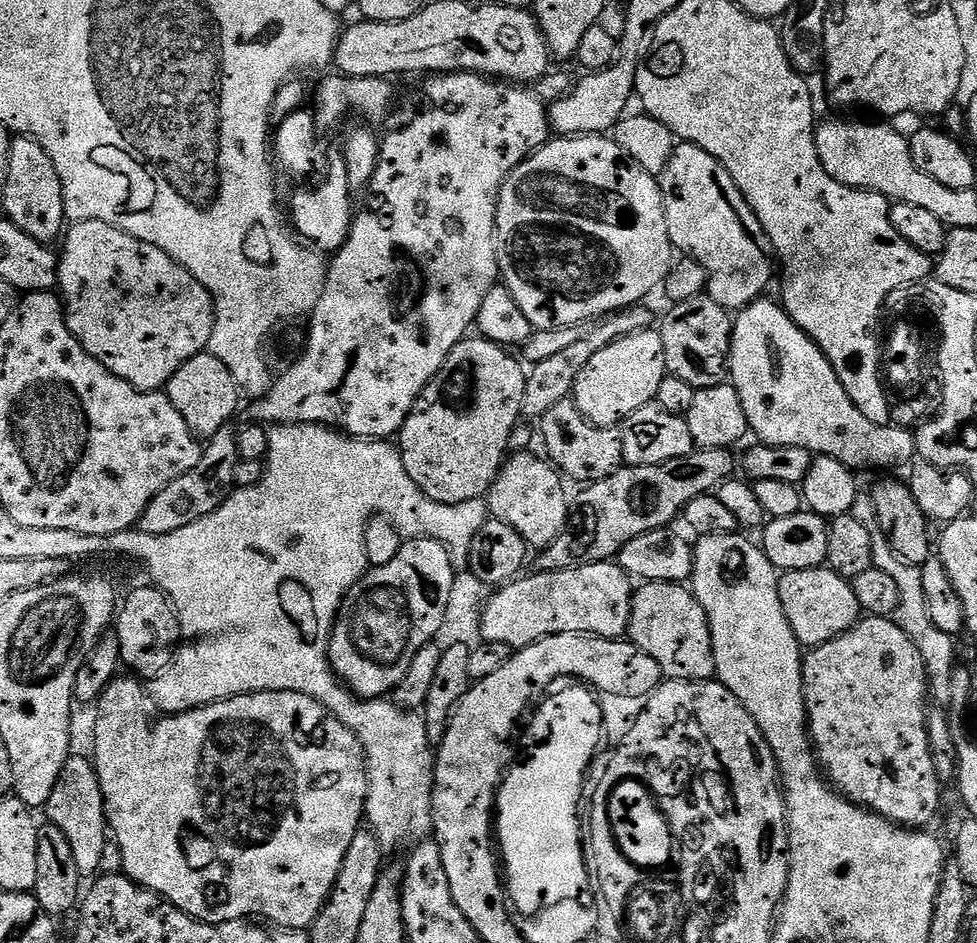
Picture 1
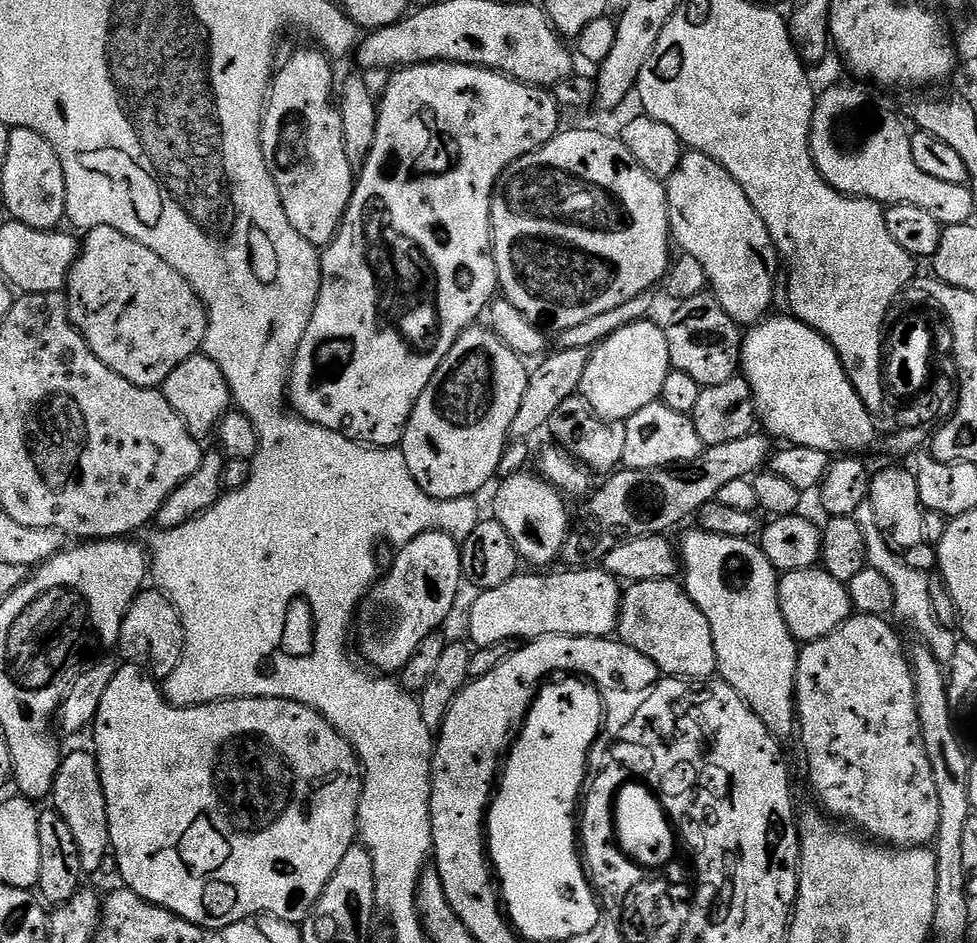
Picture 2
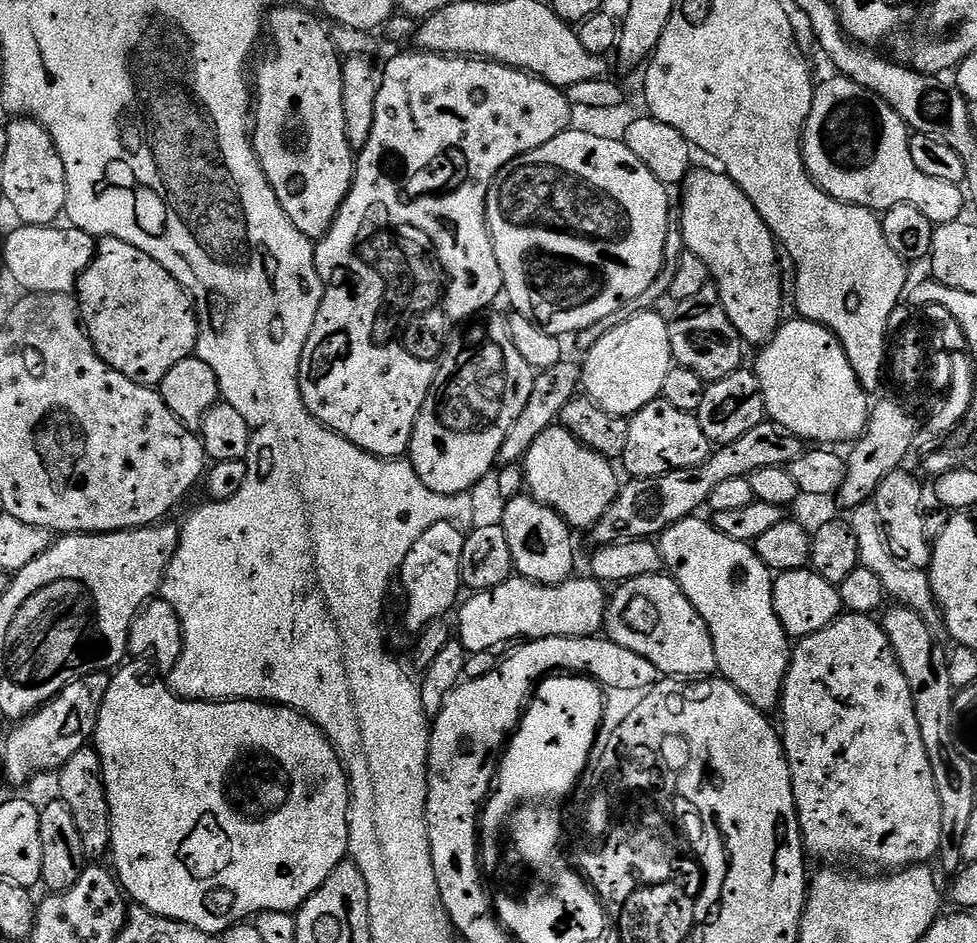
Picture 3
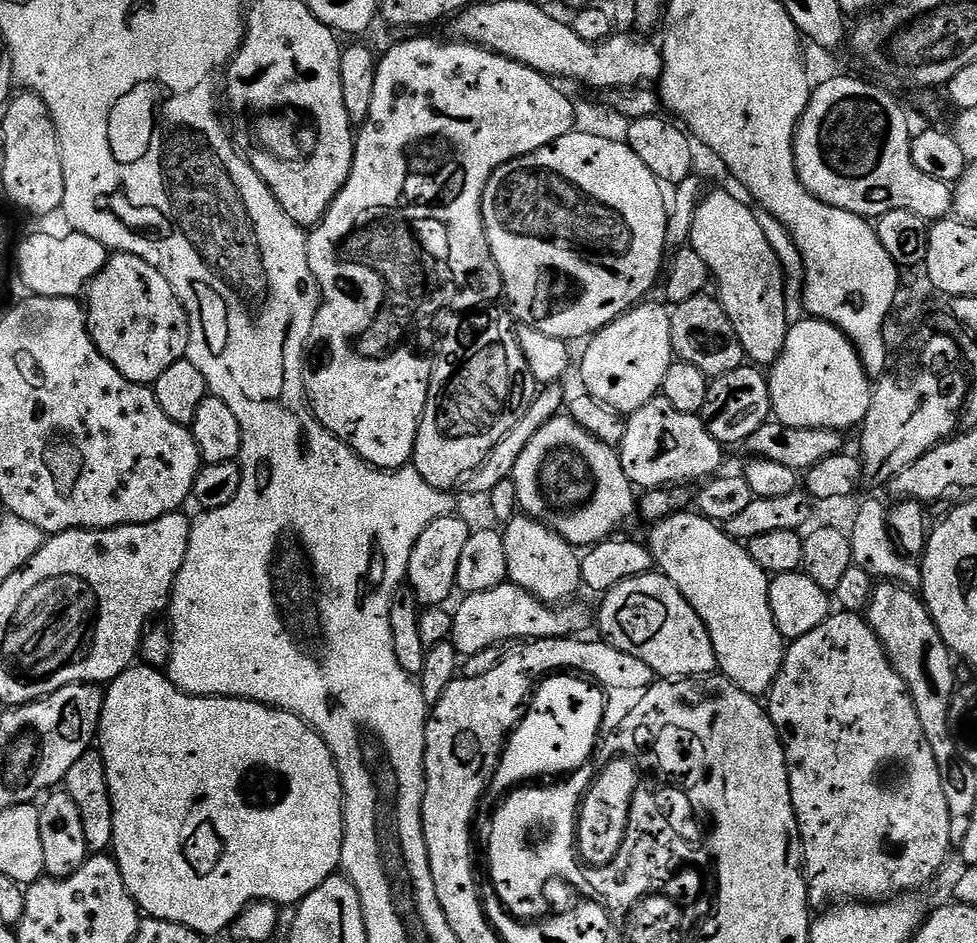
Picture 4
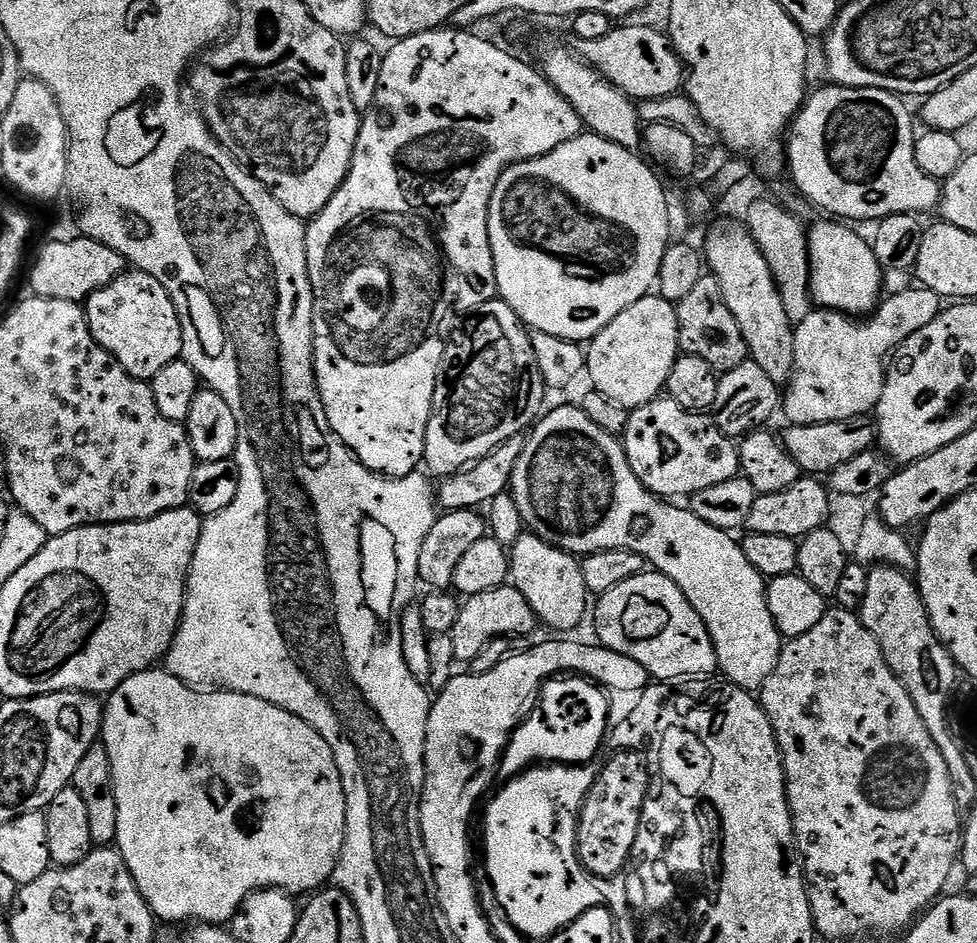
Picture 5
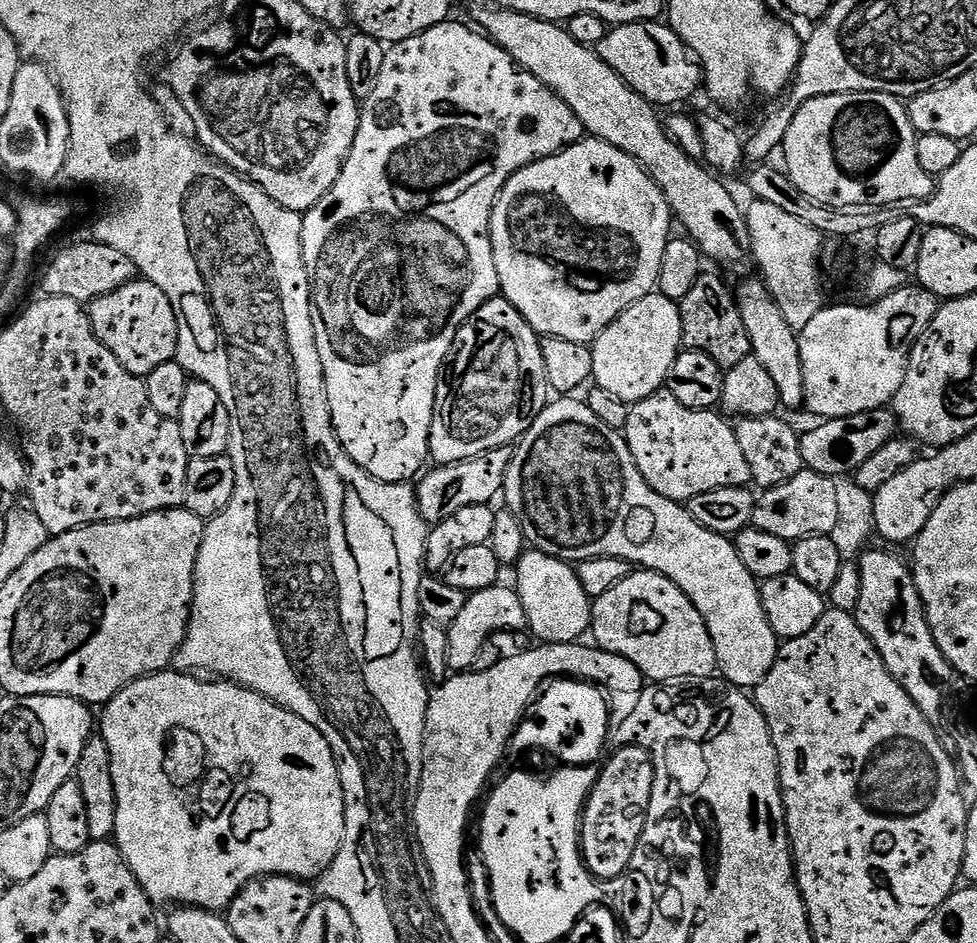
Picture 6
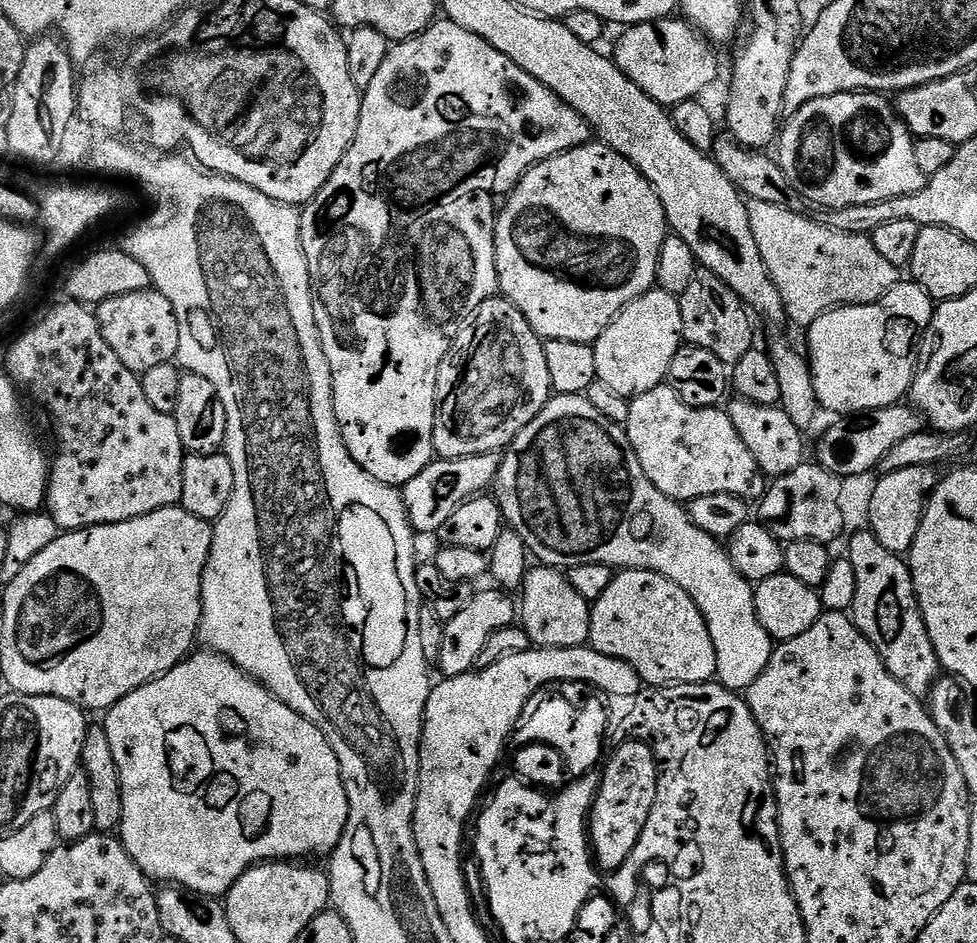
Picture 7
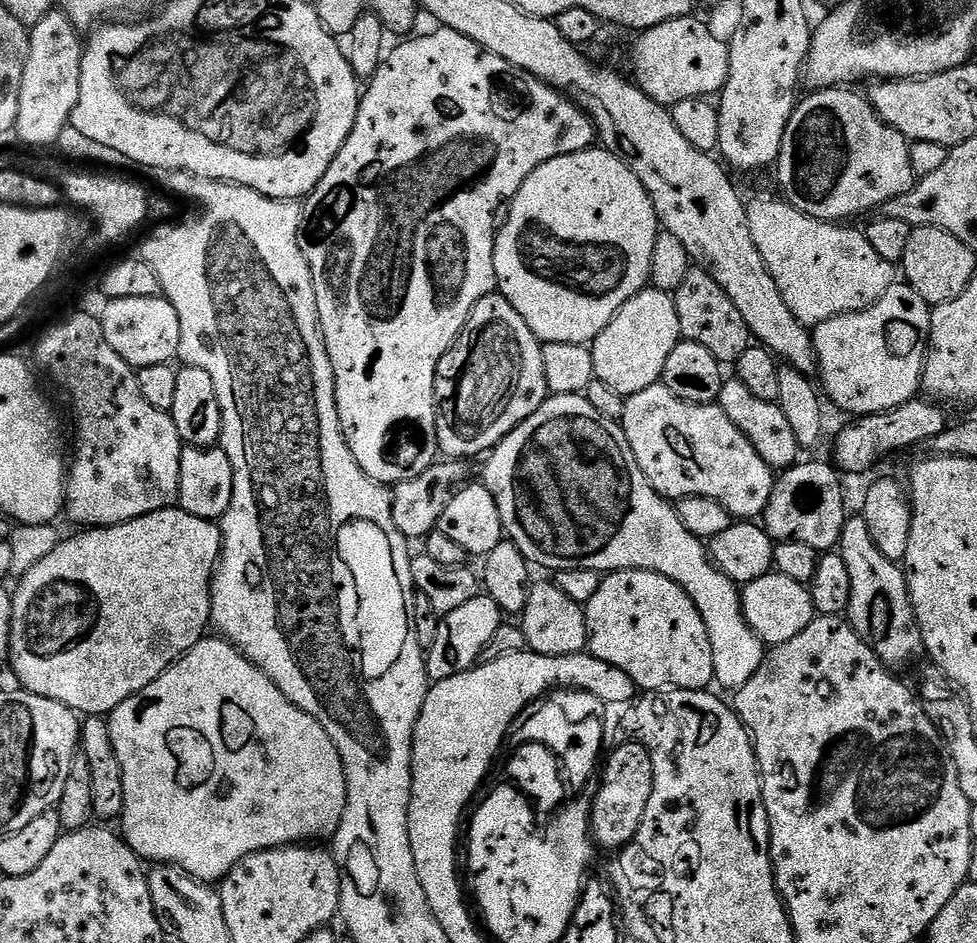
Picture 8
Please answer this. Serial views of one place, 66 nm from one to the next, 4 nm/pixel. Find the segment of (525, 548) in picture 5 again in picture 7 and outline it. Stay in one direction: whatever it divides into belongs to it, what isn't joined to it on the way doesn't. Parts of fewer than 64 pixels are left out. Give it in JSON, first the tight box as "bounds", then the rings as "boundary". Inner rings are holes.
{"bounds":[518,566,592,648],"boundary":[[[532,566],[524,576],[522,593],[524,605],[518,608],[524,633],[537,648],[583,648],[589,643],[592,610],[590,601],[582,598],[574,586],[570,586],[567,575],[559,568]]]}

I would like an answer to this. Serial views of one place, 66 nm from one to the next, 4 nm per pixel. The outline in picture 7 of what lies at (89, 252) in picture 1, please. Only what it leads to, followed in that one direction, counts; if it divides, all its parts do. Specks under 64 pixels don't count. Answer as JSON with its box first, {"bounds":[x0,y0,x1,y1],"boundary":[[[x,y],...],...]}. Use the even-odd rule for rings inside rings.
{"bounds":[95,290,180,374],"boundary":[[[149,290],[115,296],[99,304],[95,314],[96,321],[100,323],[102,338],[106,338],[106,346],[118,354],[122,366],[131,372],[143,374],[154,366],[170,364],[176,360],[180,341],[178,318],[174,314],[174,306],[170,306],[170,302],[160,292]]]}

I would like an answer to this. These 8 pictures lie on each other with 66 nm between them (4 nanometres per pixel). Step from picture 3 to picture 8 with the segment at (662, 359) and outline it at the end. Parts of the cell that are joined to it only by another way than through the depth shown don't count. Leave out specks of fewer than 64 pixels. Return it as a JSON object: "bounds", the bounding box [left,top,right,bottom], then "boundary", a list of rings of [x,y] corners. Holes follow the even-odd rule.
{"bounds":[592,286,681,398],"boundary":[[[649,286],[622,305],[606,330],[592,341],[596,379],[606,382],[610,390],[618,390],[625,398],[638,394],[661,383],[666,358],[670,358],[670,350],[674,350],[681,339],[675,299],[669,293]]]}

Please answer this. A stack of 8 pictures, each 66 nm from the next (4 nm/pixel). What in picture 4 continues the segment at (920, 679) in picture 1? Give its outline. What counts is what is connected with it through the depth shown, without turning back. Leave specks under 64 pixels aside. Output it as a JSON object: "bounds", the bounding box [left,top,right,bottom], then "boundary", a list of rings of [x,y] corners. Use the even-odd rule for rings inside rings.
{"bounds":[766,611,954,906],"boundary":[[[833,611],[824,619],[822,626],[810,630],[810,634],[802,638],[791,641],[787,645],[778,678],[766,697],[766,711],[778,730],[786,754],[790,798],[800,831],[800,844],[804,848],[808,899],[813,905],[828,906],[837,898],[844,902],[883,902],[901,894],[915,893],[920,890],[916,888],[930,883],[939,874],[940,867],[948,860],[948,851],[953,851],[954,845],[950,838],[950,810],[947,809],[946,797],[942,794],[942,777],[938,774],[938,762],[934,762],[930,742],[926,742],[926,734],[922,734],[918,710],[914,710],[914,702],[910,698],[908,688],[888,661],[882,642],[863,615]]]}

